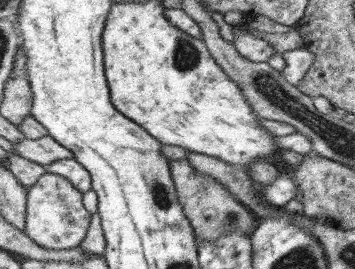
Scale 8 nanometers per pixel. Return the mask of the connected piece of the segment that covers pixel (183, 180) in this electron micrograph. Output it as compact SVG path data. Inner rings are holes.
M185 158L169 160L169 172L175 187L177 202L180 204L184 217L190 222L193 237L199 236L199 239L212 241L228 231L251 231L254 228L252 213L240 204L221 183L192 169Z

